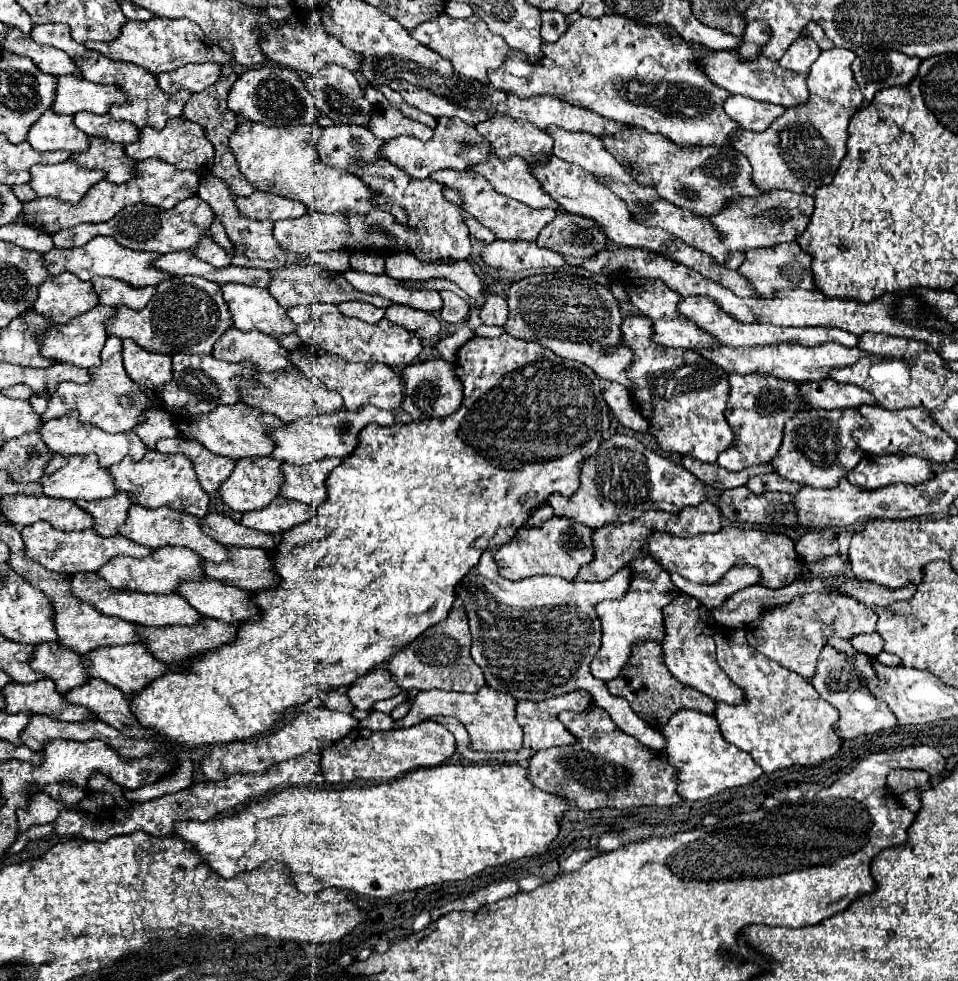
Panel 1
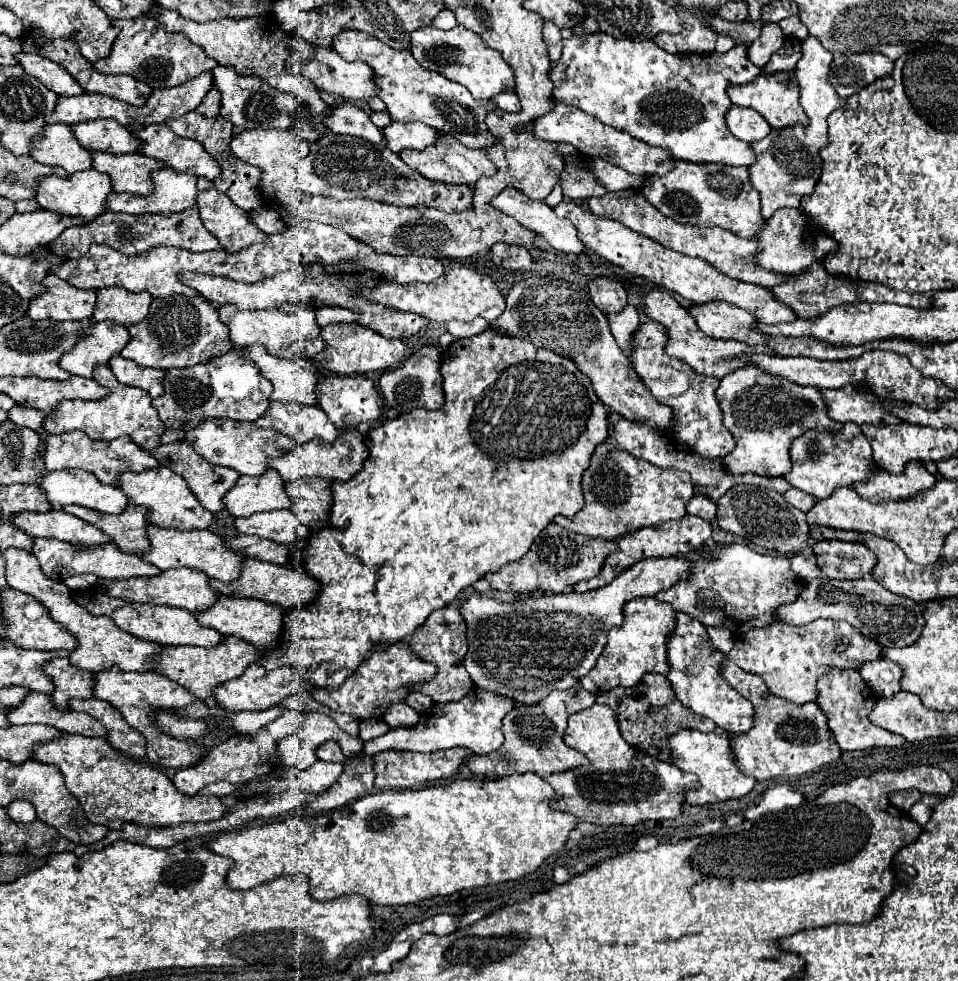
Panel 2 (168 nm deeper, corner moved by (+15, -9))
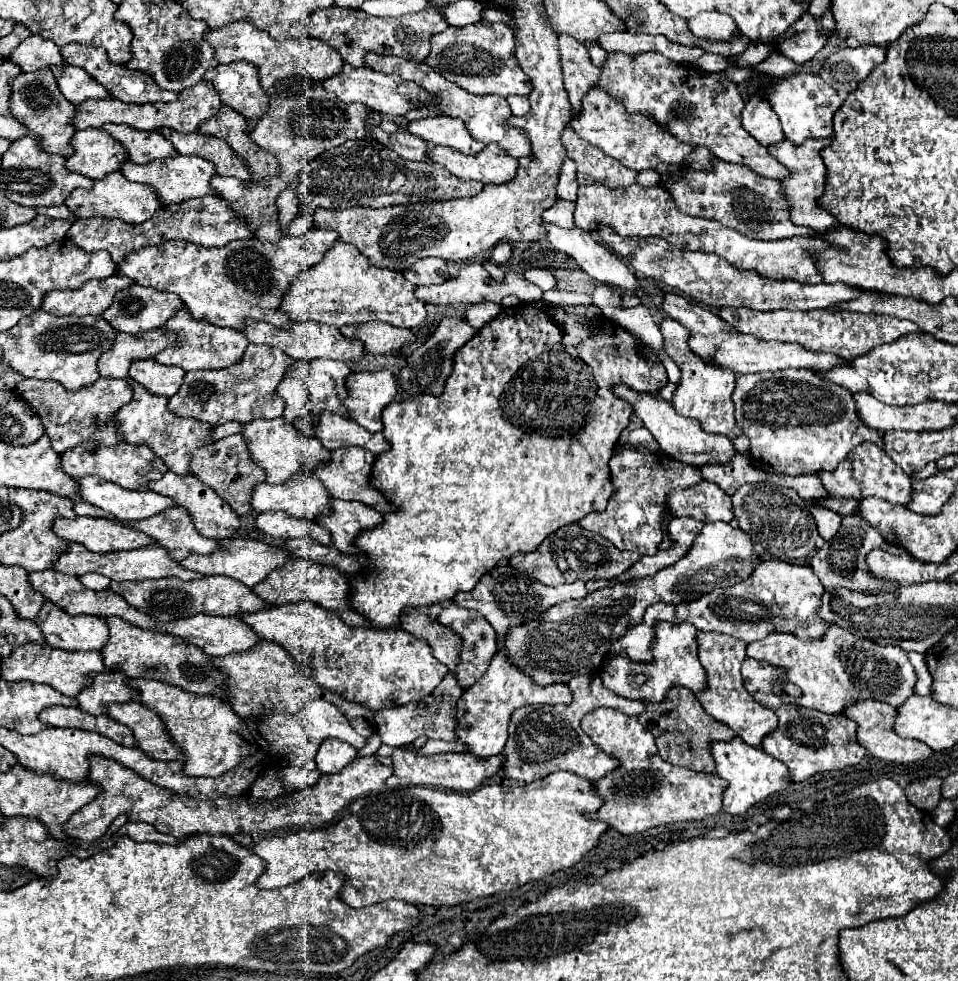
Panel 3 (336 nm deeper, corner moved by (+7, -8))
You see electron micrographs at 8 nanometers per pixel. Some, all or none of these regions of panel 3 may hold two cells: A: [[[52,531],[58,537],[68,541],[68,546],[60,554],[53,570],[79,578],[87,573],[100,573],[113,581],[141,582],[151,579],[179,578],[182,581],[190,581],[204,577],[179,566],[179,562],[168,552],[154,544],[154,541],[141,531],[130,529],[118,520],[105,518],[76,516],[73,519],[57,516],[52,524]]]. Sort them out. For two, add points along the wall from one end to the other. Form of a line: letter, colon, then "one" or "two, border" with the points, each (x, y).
A: two, border (68, 542), (84, 544), (97, 552), (153, 544)

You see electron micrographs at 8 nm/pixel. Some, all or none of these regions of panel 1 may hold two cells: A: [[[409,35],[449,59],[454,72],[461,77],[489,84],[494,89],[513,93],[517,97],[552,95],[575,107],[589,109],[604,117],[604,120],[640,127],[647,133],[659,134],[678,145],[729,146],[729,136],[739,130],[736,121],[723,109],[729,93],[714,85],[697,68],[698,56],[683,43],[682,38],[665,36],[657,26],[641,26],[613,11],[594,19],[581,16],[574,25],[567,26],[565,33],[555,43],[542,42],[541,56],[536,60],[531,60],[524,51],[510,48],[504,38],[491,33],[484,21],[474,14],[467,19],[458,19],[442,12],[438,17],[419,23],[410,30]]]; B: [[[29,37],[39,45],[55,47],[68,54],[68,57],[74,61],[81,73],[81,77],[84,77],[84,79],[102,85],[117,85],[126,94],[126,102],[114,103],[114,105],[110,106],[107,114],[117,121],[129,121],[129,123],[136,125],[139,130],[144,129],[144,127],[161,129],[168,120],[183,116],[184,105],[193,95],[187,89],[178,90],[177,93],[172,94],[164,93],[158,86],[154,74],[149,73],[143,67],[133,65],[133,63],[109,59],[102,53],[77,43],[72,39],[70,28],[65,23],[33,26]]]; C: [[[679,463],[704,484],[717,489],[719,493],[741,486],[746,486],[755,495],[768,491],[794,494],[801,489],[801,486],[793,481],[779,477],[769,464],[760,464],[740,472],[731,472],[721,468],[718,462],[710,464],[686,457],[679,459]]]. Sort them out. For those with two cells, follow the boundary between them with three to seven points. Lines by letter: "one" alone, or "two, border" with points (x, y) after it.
A: two, border (511, 48), (507, 52), (503, 63), (497, 68), (491, 68), (486, 73), (489, 83)
B: one
C: two, border (772, 472), (754, 474), (744, 483), (745, 485)

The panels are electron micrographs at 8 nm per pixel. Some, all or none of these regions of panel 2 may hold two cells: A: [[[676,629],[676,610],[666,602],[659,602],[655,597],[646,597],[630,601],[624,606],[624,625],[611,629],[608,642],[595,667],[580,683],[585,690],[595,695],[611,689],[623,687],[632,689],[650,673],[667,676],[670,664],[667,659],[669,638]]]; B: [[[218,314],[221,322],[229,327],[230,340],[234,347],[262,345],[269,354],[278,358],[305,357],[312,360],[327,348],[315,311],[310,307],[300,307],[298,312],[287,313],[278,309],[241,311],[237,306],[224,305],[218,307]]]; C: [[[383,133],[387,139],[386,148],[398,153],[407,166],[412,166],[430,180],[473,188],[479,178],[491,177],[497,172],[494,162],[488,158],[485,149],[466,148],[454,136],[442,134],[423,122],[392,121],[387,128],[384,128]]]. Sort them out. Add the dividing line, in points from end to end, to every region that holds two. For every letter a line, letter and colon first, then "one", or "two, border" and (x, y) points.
A: one
B: one
C: two, border (440, 133), (434, 144), (427, 145), (423, 149), (403, 148), (398, 153)

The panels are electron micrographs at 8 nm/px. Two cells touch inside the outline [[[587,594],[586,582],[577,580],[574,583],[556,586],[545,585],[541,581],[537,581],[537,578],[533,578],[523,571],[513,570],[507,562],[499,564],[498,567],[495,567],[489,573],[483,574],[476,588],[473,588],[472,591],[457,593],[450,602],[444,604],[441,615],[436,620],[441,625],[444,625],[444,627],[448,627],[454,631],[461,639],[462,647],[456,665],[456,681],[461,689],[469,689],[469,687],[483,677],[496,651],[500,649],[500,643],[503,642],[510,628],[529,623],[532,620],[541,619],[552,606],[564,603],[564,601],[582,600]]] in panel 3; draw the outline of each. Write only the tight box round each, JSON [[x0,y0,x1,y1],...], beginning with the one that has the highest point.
[[451,562,587,643],[436,601,500,689]]

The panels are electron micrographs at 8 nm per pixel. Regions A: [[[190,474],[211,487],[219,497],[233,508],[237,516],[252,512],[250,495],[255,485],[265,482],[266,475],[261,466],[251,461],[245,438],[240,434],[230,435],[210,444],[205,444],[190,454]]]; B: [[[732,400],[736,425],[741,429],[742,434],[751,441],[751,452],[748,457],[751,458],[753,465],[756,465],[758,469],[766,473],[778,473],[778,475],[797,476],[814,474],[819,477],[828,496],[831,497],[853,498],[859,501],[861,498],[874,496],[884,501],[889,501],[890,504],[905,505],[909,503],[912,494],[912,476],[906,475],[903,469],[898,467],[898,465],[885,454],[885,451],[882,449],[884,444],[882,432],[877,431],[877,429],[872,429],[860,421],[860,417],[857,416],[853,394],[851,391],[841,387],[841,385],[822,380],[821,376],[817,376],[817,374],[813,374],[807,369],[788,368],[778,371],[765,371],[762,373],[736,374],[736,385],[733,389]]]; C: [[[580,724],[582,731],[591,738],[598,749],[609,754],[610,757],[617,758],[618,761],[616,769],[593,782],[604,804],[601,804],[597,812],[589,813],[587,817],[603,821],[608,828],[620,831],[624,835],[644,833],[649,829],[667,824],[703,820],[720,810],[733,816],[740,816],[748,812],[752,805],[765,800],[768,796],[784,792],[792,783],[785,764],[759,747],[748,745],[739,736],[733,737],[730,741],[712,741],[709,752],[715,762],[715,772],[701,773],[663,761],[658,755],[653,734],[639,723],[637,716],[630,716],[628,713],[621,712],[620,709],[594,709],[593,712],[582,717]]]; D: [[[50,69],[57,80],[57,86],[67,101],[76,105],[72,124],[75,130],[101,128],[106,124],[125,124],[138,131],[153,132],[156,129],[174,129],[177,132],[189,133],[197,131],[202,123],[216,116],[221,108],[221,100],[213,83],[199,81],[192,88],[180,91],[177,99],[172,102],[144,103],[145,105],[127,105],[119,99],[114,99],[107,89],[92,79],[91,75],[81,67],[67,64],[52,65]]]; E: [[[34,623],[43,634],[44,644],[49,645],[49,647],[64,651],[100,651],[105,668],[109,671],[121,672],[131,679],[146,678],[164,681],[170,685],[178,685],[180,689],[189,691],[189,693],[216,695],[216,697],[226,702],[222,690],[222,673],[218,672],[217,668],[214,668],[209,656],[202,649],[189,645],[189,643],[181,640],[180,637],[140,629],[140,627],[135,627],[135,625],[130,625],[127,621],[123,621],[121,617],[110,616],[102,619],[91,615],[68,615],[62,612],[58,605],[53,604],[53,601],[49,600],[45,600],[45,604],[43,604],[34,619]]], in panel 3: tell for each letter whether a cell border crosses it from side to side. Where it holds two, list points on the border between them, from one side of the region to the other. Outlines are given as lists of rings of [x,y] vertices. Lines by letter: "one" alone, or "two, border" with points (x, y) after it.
A: one
B: two, border (881, 448), (869, 441), (864, 441), (854, 448), (833, 470), (819, 471), (814, 474)
C: two, border (715, 771), (726, 783), (726, 787), (721, 794), (722, 809)
D: two, border (109, 96), (103, 99), (85, 99), (76, 106)
E: two, border (104, 619), (108, 629), (108, 638), (100, 650)

